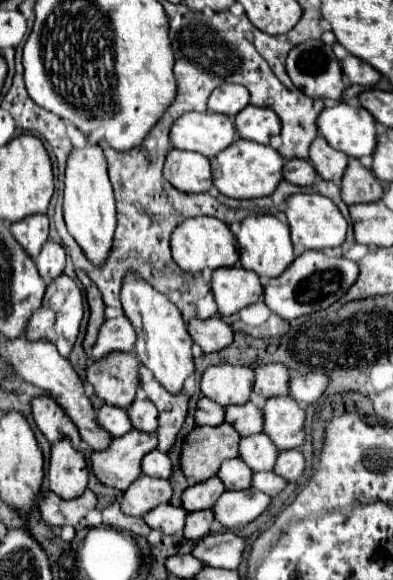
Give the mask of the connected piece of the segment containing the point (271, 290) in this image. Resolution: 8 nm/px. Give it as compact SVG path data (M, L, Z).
M303 251L291 267L275 279L269 279L265 285L265 303L267 307L281 315L283 319L297 319L321 309L327 309L339 301L359 277L359 267L355 261L345 257L329 257L321 251Z

